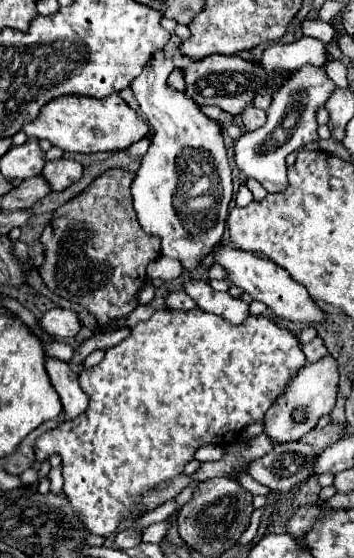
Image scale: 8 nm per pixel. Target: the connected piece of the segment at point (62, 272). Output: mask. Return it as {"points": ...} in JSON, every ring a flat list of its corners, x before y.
{"points":[[108,169,98,179,94,179,80,195,64,203,60,209,54,211,52,221,44,227,40,243,44,245,44,263,38,267,38,273,44,281,44,285,78,305,82,305,86,311,90,311,100,329,106,329,112,325,112,321,128,317,138,307,138,291,146,283,146,265,154,261,160,255,158,239,146,237,142,233,142,227,136,219,136,213,132,209,132,185,134,173,126,169]]}

